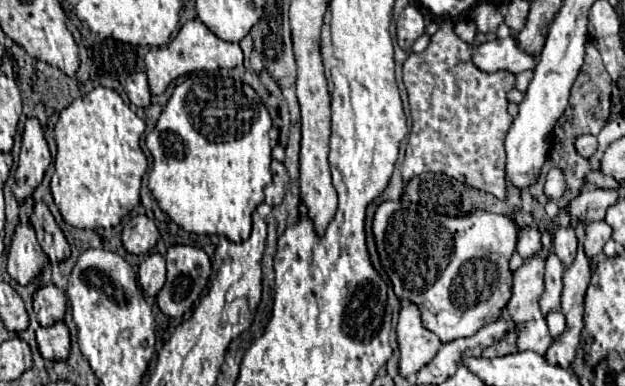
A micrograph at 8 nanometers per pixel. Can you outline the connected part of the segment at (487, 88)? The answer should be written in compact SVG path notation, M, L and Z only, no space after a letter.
M449 19L441 21L437 33L431 37L429 47L421 55L409 55L403 63L403 83L409 95L411 109L411 131L407 139L407 151L401 165L403 181L421 173L445 173L449 177L467 183L469 187L493 193L499 199L505 199L505 149L503 141L513 123L513 117L507 113L507 91L513 89L515 75L507 71L483 73L471 63L473 45L463 43L451 29Z

